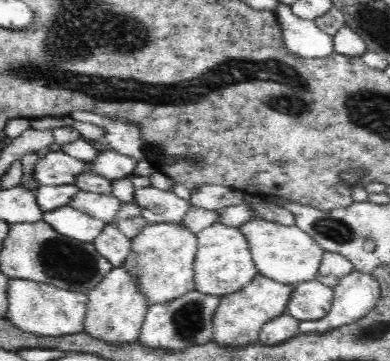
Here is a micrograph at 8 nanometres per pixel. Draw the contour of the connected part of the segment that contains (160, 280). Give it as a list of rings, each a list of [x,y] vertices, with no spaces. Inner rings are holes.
[[[148,223],[131,240],[131,250],[122,267],[128,269],[138,289],[148,299],[148,306],[167,303],[195,289],[194,258],[197,252],[196,233],[184,223]]]

